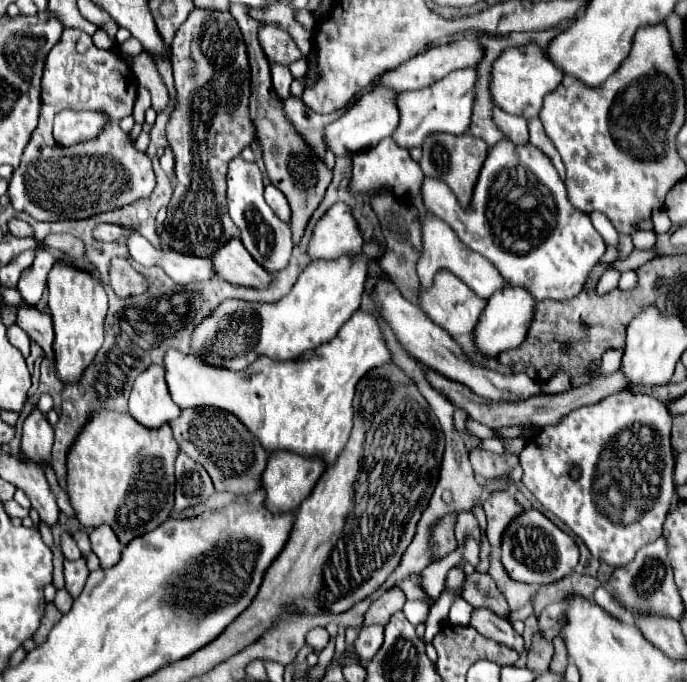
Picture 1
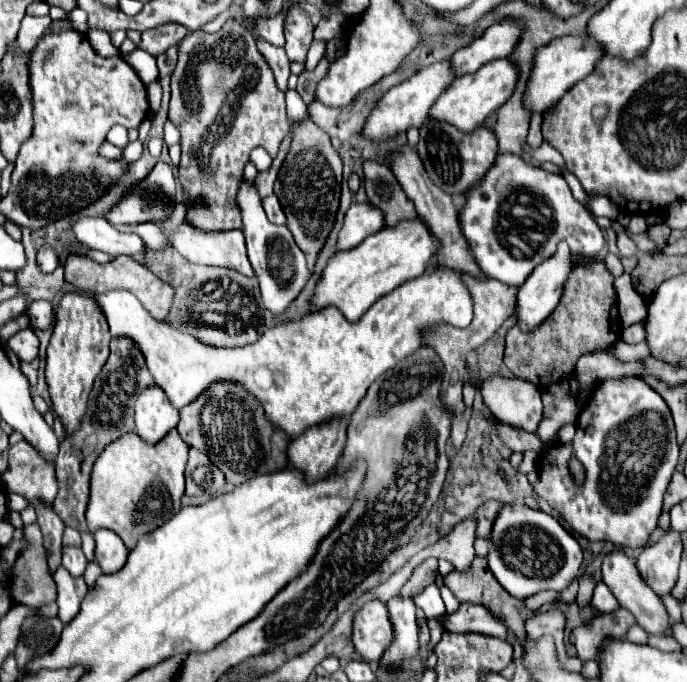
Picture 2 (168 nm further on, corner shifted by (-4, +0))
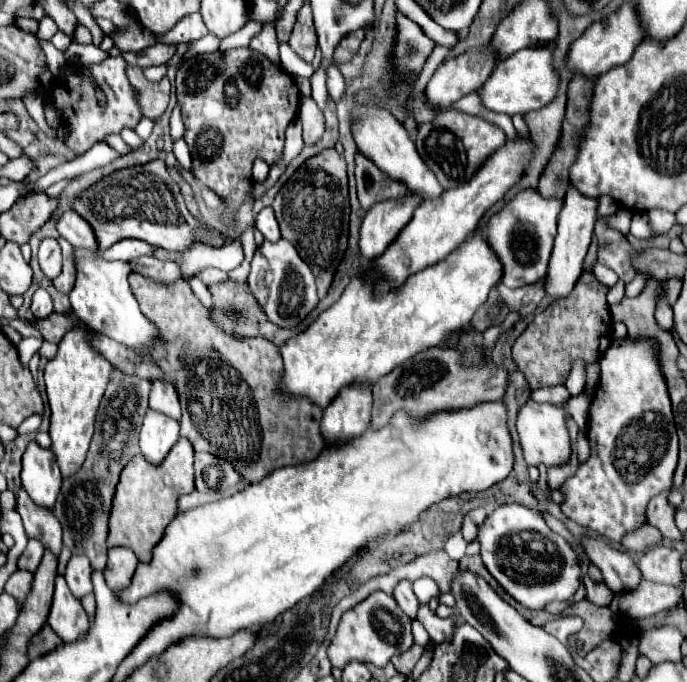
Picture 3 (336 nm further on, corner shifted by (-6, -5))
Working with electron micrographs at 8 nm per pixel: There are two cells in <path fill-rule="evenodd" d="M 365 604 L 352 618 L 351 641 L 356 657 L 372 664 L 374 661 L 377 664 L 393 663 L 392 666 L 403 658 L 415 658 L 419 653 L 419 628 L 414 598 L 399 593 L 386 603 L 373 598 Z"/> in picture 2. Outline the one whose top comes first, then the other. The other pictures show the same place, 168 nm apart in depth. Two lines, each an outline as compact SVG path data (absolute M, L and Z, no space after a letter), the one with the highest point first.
M396 594L386 602L392 620L394 638L385 650L380 663L396 665L403 658L415 658L419 653L419 628L416 621L417 607L414 598Z
M373 598L365 604L352 618L351 641L356 657L378 664L385 650L392 645L393 624L385 602Z

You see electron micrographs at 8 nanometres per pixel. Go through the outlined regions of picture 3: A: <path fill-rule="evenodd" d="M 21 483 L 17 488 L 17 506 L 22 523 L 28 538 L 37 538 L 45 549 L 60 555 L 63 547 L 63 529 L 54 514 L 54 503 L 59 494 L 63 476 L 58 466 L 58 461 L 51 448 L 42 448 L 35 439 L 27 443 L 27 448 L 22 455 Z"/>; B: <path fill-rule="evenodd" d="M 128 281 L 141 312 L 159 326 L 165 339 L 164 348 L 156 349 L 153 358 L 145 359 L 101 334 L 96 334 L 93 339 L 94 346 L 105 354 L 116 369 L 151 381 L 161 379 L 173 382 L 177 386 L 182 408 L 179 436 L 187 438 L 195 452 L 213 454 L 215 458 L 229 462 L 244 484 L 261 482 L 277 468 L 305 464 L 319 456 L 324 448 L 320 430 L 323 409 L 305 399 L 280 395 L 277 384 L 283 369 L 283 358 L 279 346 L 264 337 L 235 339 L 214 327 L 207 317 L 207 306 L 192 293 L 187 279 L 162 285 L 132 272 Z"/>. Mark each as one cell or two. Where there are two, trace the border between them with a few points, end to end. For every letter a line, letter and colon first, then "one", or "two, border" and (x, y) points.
A: two, border (20, 485), (38, 505), (52, 509)
B: one

